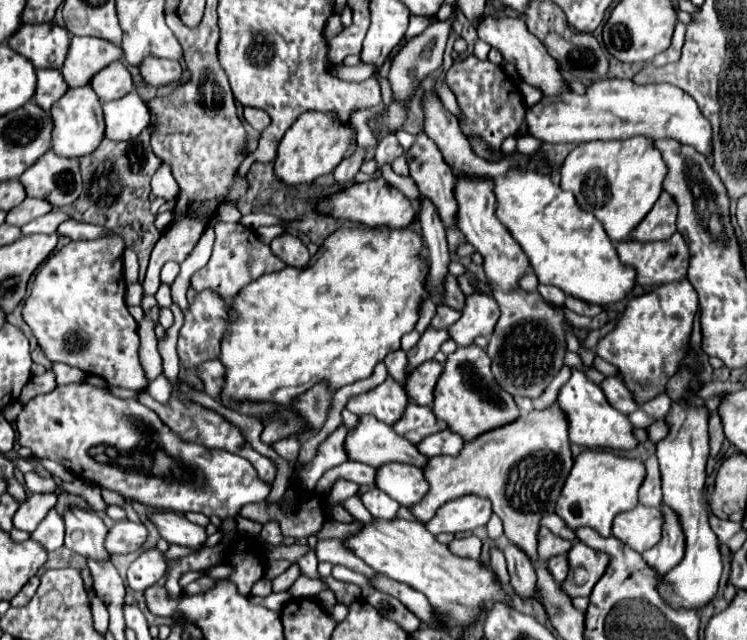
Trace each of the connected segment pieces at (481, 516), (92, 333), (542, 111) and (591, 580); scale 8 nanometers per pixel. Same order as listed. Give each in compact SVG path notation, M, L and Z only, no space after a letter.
M467 494L443 504L425 526L429 528L431 534L475 530L479 526L485 526L491 514L493 510L487 498Z
M113 232L95 240L71 240L55 250L33 280L23 318L49 362L77 366L87 374L105 378L109 386L143 390L147 378L137 356L137 322L125 304L123 250L125 242Z
M597 80L587 86L585 96L567 92L567 96L541 98L527 110L525 122L529 134L541 142L589 142L589 140L625 140L637 134L651 138L671 138L693 146L703 156L711 156L711 124L699 112L695 100L671 84L635 84L633 80Z
M577 542L569 552L569 574L563 580L561 588L567 596L589 596L593 586L603 576L605 568L609 564L609 558L605 552L597 552L583 542Z

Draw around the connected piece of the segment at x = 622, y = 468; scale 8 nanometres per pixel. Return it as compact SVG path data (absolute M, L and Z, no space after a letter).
M583 450L575 458L575 464L567 476L565 488L557 500L555 514L561 516L571 530L587 526L607 538L611 536L613 518L637 506L637 490L643 478L645 466L635 458L615 456L605 450Z

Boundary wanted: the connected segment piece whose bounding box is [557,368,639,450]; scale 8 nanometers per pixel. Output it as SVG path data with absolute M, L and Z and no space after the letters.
M573 368L573 374L569 382L559 392L559 406L565 410L569 420L569 438L573 444L585 446L585 448L611 448L611 450L635 450L639 446L639 440L633 434L633 424L625 414L615 410L603 390L587 380L587 376L581 370Z

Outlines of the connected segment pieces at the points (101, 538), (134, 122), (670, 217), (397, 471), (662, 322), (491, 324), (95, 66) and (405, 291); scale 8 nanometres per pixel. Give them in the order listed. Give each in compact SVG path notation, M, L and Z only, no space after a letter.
M69 510L65 512L63 520L65 520L65 546L69 550L97 562L111 560L105 548L107 528L103 520L97 516L97 512Z
M133 90L127 96L103 104L105 138L109 140L131 140L149 126L149 110L141 96Z
M661 192L659 200L651 208L651 212L629 234L629 240L635 240L635 242L667 240L677 230L675 228L675 218L677 218L675 200L667 192Z
M385 464L379 468L377 486L407 508L419 504L429 492L429 482L425 480L423 470L403 464Z
M687 278L663 284L629 300L617 328L597 344L595 352L619 368L623 382L635 392L639 404L665 392L667 380L677 372L681 360L687 356L697 306L697 292Z
M471 294L461 310L461 318L449 326L457 346L469 346L477 336L491 336L499 320L499 306L489 294Z
M73 36L67 50L67 58L61 66L61 74L71 88L85 86L91 76L95 76L101 68L119 58L121 48L115 44L107 44L107 40Z
M415 218L413 224L405 226L405 228L391 228L391 226L379 226L379 228L339 228L333 234L329 234L325 238L325 242L319 246L317 254L311 256L309 264L295 268L295 266L287 266L279 272L271 272L271 274L263 274L261 278L257 278L251 286L247 286L239 296L235 296L233 302L233 316L231 316L231 330L229 334L223 338L221 344L221 356L219 360L225 364L225 388L223 388L223 400L253 400L253 402L261 402L261 400L269 400L281 406L291 404L291 400L295 396L299 396L301 392L305 392L307 388L311 388L315 382L327 378L331 382L331 388L337 390L345 384L353 384L357 380L369 378L373 374L375 364L379 364L389 352L399 350L399 342L401 336L411 332L419 320L419 308L423 302L423 290L427 286L427 276L429 276L429 262L423 256L425 244L423 244L423 236L417 228L413 228L419 220Z

